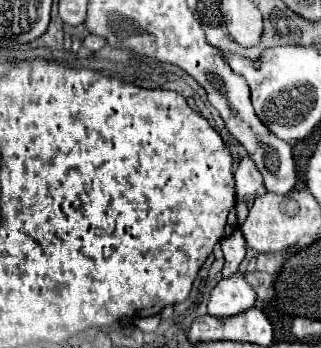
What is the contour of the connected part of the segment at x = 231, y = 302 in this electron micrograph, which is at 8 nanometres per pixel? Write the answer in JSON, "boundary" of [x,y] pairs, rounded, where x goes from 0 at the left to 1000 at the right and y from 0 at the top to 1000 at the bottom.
{"boundary":[[[735,784],[729,796],[685,807],[660,830],[660,848],[648,865],[648,905],[704,917],[785,888],[791,871],[798,871],[791,830],[760,807],[754,784]]]}

